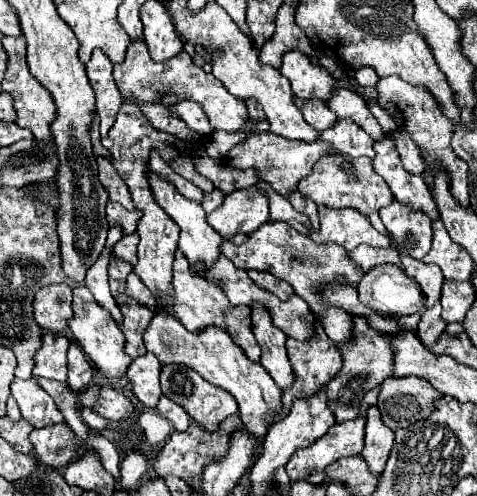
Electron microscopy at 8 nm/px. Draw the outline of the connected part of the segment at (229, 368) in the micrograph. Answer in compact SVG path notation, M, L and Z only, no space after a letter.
M158 312L152 318L148 330L144 332L144 344L146 344L146 350L152 352L160 360L160 364L188 366L200 372L200 376L208 380L210 384L230 392L238 402L238 416L242 424L260 440L266 436L272 416L276 416L282 410L282 404L280 404L282 390L274 384L270 374L260 364L250 362L244 356L242 348L238 348L232 342L230 334L224 332L222 328L212 326L198 334L190 334L176 316Z

